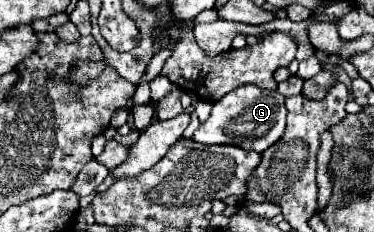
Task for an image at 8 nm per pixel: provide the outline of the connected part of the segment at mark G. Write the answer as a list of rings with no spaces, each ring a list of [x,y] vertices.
[[[252,84],[240,86],[214,102],[210,118],[204,124],[200,124],[192,140],[202,144],[232,144],[244,150],[264,152],[268,146],[278,142],[284,132],[286,126],[284,100],[286,96],[278,94],[276,90],[262,90]]]

